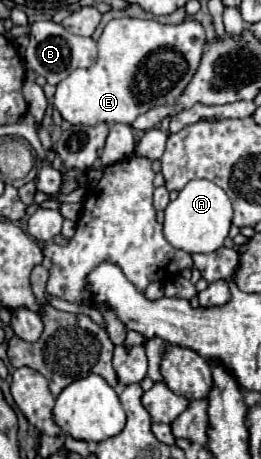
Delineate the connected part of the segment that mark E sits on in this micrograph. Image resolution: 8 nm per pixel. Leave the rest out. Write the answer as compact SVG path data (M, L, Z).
M111 19L99 39L99 59L89 69L77 69L57 85L55 109L73 125L127 123L155 105L175 101L199 67L205 29L197 19L165 25L155 19Z

